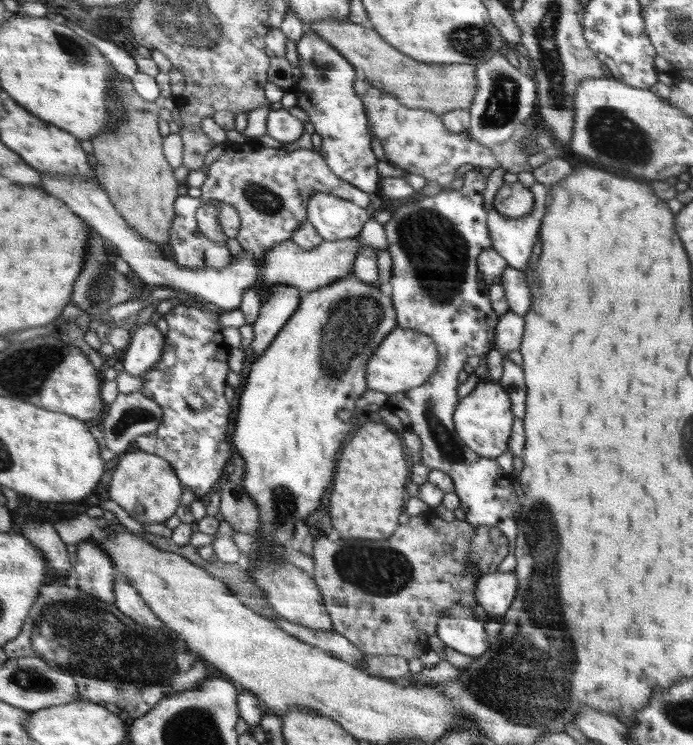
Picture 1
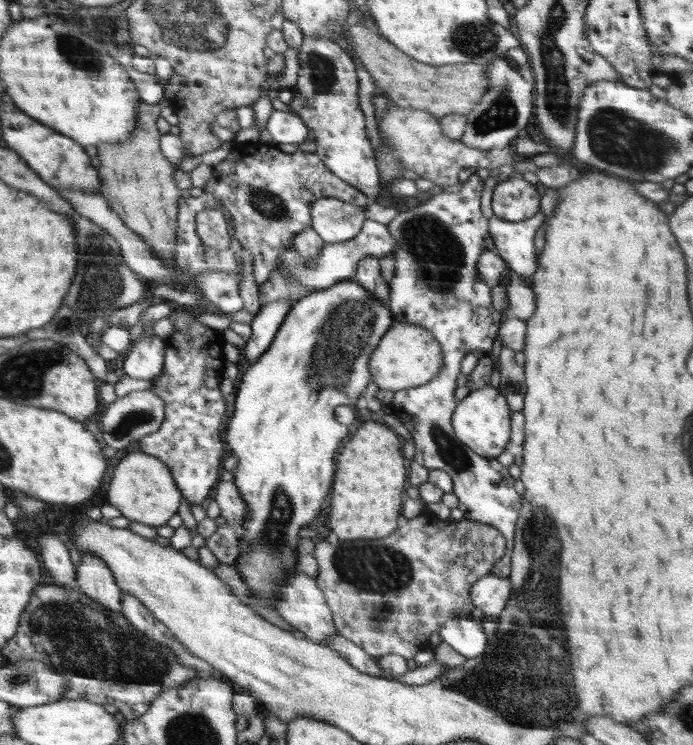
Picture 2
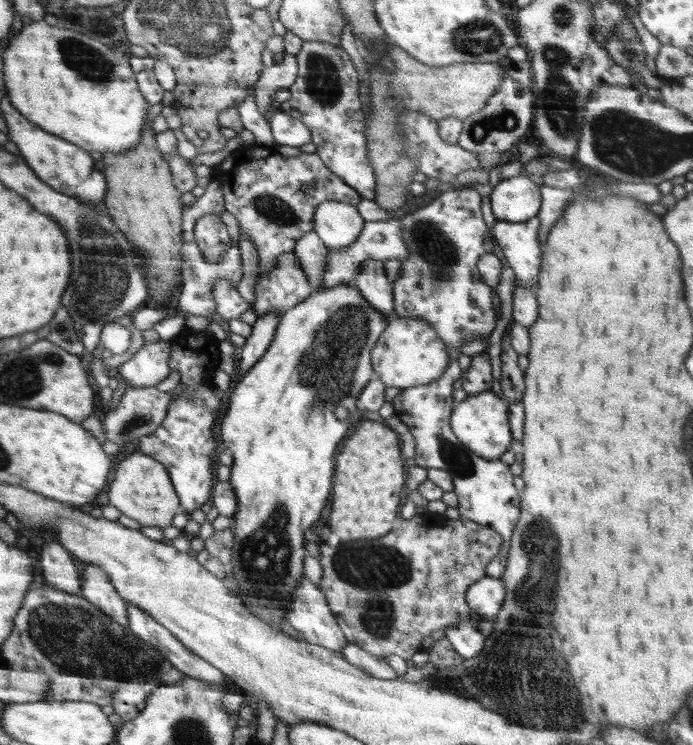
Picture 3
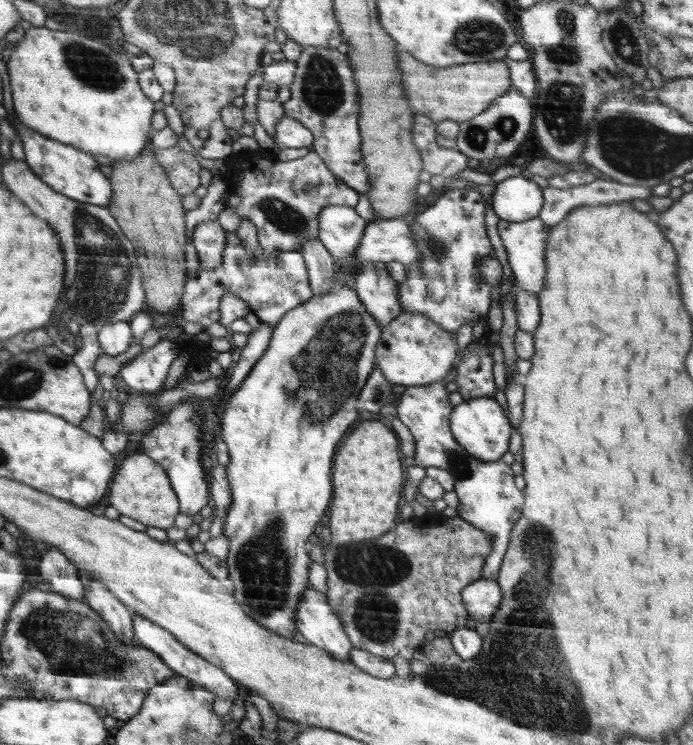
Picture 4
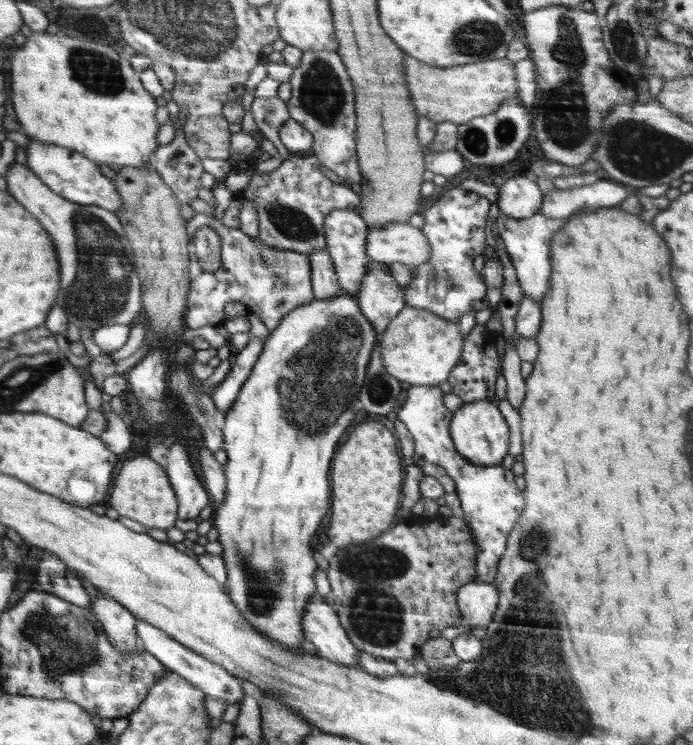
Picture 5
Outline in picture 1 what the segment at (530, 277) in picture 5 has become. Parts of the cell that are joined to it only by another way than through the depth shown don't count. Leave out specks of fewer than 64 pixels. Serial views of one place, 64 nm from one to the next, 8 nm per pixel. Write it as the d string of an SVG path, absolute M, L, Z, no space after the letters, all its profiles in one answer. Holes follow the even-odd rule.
M538 181L532 184L529 189L534 195L534 208L530 214L520 218L510 218L509 216L498 214L494 207L487 211L487 225L490 227L493 242L492 249L498 252L509 266L521 271L526 270L530 256L532 256L532 247L539 234L543 217L546 213L546 205L550 198L549 186L540 184Z

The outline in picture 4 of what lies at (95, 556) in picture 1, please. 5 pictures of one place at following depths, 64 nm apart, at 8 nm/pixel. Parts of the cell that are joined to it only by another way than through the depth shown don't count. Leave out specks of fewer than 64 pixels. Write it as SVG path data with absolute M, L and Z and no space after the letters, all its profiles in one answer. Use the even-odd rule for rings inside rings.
M90 580L89 590L85 592L85 601L92 607L92 610L98 611L108 626L111 626L120 642L131 644L136 641L132 610L120 602L120 599L116 598L107 586Z

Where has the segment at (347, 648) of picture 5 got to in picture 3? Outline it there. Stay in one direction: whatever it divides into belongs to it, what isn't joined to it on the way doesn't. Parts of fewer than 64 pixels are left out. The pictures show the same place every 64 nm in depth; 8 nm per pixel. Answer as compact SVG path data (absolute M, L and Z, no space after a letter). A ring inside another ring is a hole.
M306 578L298 584L290 600L291 606L287 606L288 624L300 632L304 641L340 653L348 640L324 591Z

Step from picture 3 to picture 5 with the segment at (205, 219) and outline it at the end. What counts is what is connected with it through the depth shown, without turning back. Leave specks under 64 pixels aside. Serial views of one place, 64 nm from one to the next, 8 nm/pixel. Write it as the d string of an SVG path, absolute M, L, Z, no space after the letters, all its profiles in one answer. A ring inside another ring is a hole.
M203 226L190 237L199 265L207 271L215 271L221 263L221 240L214 228Z

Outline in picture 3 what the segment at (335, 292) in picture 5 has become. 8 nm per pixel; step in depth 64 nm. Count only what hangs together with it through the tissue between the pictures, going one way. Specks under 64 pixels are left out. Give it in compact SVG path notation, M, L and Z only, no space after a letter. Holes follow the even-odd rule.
M312 231L297 241L293 252L298 256L301 267L310 280L312 292L324 290L323 274L329 252L323 240L316 235L315 231Z

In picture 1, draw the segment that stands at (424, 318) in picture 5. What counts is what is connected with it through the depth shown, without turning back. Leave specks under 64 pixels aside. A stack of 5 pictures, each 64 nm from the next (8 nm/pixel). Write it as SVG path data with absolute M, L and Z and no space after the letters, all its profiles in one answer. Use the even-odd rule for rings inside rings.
M397 326L392 334L387 335L388 338L383 338L384 346L380 346L380 350L375 350L376 358L372 358L372 366L367 368L368 374L372 374L372 390L385 392L388 395L404 394L405 391L419 387L428 381L439 366L440 354L436 342L427 334L408 327Z

